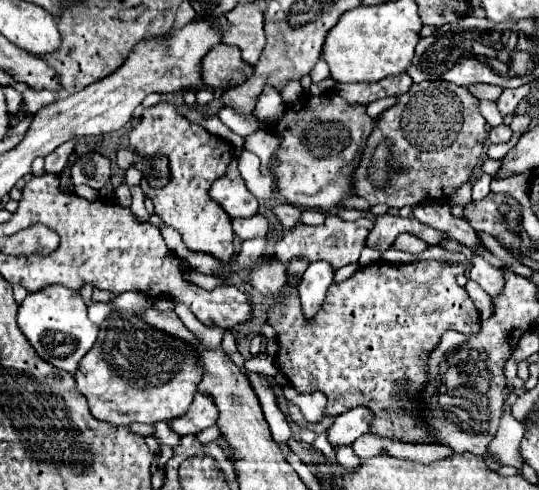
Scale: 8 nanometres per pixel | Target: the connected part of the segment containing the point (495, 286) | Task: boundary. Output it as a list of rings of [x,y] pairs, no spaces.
[[[474,256],[472,262],[472,280],[482,286],[488,296],[498,296],[504,290],[504,274],[500,268],[494,268],[490,262],[486,262],[482,256]]]

